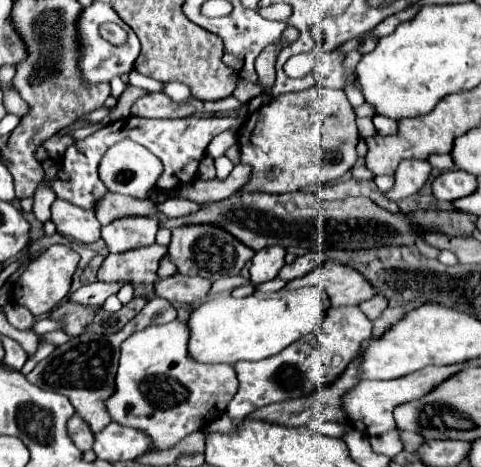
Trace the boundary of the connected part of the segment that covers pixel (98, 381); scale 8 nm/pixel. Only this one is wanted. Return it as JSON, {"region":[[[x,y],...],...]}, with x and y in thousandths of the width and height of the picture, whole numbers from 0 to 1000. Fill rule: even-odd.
{"region":[[[320,636],[304,649],[304,657],[245,713],[237,717],[204,717],[204,713],[170,713],[166,722],[150,722],[141,734],[125,739],[100,769],[83,773],[67,799],[54,807],[100,837],[116,837],[125,846],[137,846],[146,863],[154,867],[158,884],[191,914],[195,927],[208,927],[225,906],[233,906],[220,859],[237,846],[237,820],[241,820],[241,794],[245,794],[245,764],[249,764],[249,734],[266,726],[274,713],[304,704],[320,692],[349,692],[366,683],[366,662],[349,640]]]}

